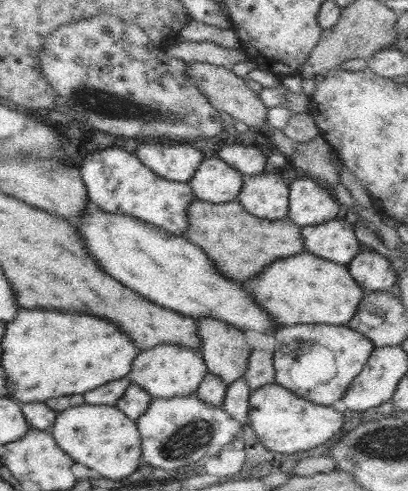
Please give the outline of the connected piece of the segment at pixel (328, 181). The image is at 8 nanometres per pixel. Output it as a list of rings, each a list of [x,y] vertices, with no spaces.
[[[318,134],[310,141],[296,144],[296,150],[291,157],[292,164],[302,168],[306,176],[333,190],[340,182],[340,177],[332,166],[329,156],[332,151],[330,144],[321,134]]]

